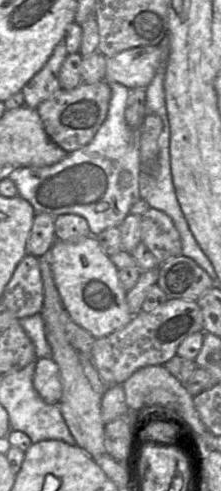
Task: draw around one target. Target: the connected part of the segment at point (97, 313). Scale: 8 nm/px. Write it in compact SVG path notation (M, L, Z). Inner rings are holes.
M90 235L80 241L56 240L50 248L50 254L53 281L65 310L77 325L88 331L95 339L99 339L121 329L132 320L134 315L129 310L127 292L120 284L118 269L103 252L95 236Z

